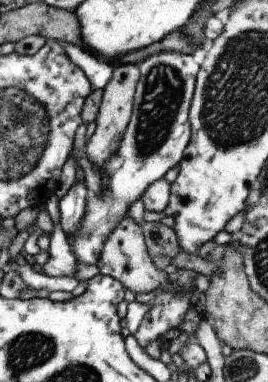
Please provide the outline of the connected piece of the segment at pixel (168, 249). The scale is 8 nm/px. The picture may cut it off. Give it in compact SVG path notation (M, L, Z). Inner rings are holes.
M161 221L143 222L141 226L145 245L151 258L159 257L159 255L167 255L167 257L173 258L181 253L182 247L173 228Z

